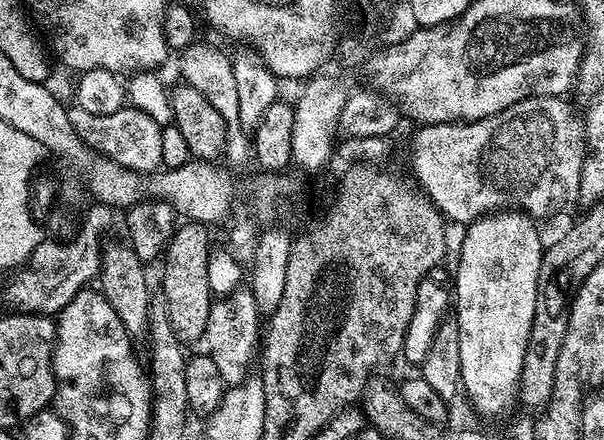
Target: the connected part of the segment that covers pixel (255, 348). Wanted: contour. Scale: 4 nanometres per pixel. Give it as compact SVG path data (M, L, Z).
M238 288L232 294L212 303L203 339L204 349L219 367L226 387L242 386L250 377L249 369L254 369L259 354L259 339L263 334L263 315L255 304L252 289Z

